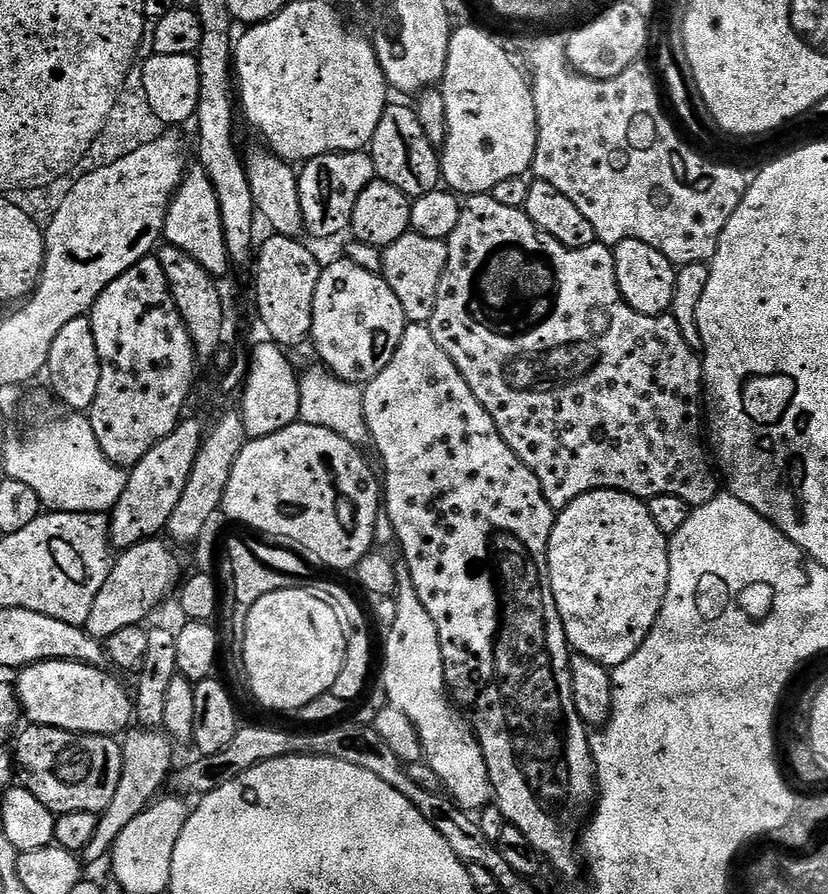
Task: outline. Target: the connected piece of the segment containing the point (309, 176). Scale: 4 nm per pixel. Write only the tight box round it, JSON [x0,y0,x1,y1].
[298,151,377,240]

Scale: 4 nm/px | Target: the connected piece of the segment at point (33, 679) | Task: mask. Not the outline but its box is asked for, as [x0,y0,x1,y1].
[14,660,134,738]

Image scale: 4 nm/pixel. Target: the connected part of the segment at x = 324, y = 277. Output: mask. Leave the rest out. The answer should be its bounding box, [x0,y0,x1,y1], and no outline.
[310,258,405,386]

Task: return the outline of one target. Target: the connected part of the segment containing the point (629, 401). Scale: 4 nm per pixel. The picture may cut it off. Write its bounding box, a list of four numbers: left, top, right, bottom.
[430,194,722,510]

